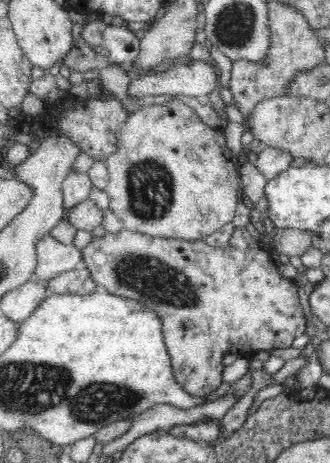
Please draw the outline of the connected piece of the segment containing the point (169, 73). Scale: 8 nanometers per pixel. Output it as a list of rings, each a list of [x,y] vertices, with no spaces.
[[[192,62],[188,65],[166,66],[160,72],[131,80],[128,95],[138,98],[145,95],[183,94],[205,99],[206,95],[220,87],[214,62]]]

